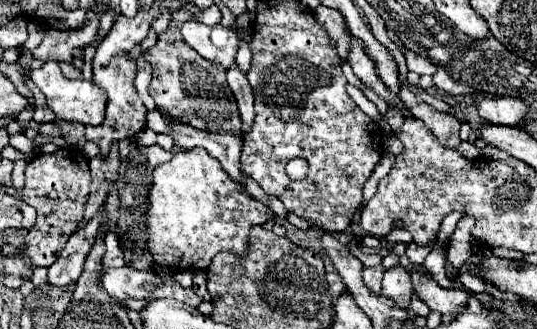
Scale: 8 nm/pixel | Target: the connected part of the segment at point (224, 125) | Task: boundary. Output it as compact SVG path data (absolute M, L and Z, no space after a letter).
M169 23L169 27L157 37L157 45L147 51L145 59L153 67L149 95L167 117L209 133L241 133L241 115L227 85L225 69L193 51L183 41L177 23Z

